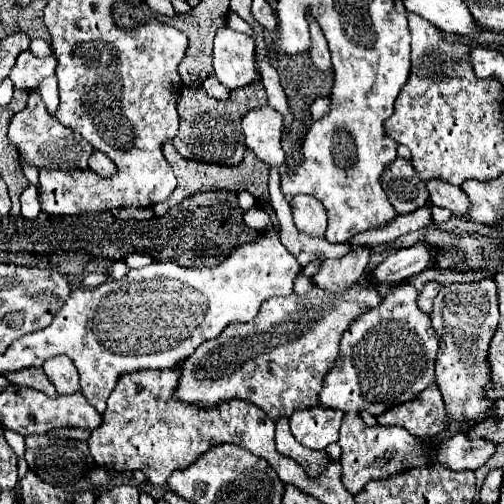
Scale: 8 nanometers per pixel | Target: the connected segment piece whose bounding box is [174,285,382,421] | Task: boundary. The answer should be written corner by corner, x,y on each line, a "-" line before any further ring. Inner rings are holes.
360,285
340,295
314,287
306,295
292,293
288,297
272,297
264,301
254,321
228,325
220,337
204,341
190,357
186,357
180,365
180,379
174,395
178,401
198,405
198,409
220,407
224,401
242,399
260,407
272,421
278,421
278,417
290,417
294,411
312,409
320,405
322,377
336,363
342,333
360,315
360,311
376,307
380,299
382,297
376,293
376,289

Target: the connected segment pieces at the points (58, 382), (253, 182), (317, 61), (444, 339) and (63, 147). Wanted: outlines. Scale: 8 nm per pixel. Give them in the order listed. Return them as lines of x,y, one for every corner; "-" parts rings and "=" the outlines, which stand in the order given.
66,355
50,357
48,361
44,361
42,369
44,369
46,377
52,381
52,385
56,387
58,393
66,395
66,393
80,391
78,371
76,371
76,367
72,365
72,361
=
172,141
164,143
164,157
172,165
172,171
174,171
174,175
178,179
178,187
174,189
174,193
166,201
162,201
162,203
152,207
158,217
164,215
168,209
180,205
182,199
186,199
186,197
190,197
194,193
206,193
206,191
236,191
236,193
248,191
256,200
257,198
264,198
263,201
269,200
268,165
264,161
260,161
250,149
244,153
242,163
236,165
236,167
226,167
226,165
216,165
216,163
200,163
200,161
194,161
194,159
184,159
184,157
180,157
176,153
=
310,19
310,35
312,35
312,47
310,47
310,57
312,57
312,63
320,69
320,71
330,71
332,69
332,61
330,61
330,49
328,49
328,43
318,27
318,23
314,19
=
480,279
474,283
446,285
440,289
434,299
434,311
430,313
432,327
440,337
440,349
436,355
436,385
444,393
444,403
448,411
450,431
438,435
432,441
446,439
458,431
468,431
472,423
482,421
492,401
482,397
482,389
488,383
488,365
486,351
492,333
498,325
498,301
496,301
496,283
494,279
=
32,91
28,97
26,109
16,113
8,127
8,139
18,149
20,157
28,165
36,165
38,169
88,169
88,161
94,153
94,147
82,137
74,135
72,129
60,125
56,117
50,117
38,91

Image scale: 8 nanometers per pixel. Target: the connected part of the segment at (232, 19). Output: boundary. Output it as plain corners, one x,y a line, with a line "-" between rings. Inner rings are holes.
234,13
228,15
226,25
235,31
246,33
250,37
256,37
256,33
250,25

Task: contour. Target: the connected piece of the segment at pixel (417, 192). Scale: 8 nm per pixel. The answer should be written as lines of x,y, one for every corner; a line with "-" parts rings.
396,159
388,165
382,175
382,187
398,213
412,213
428,203
426,183
416,177
416,169
412,169
412,161

